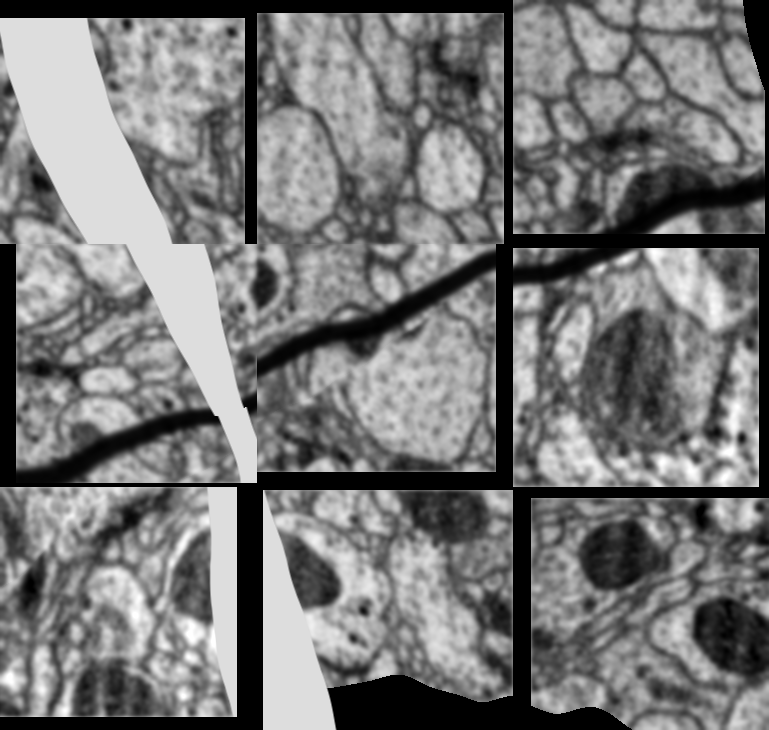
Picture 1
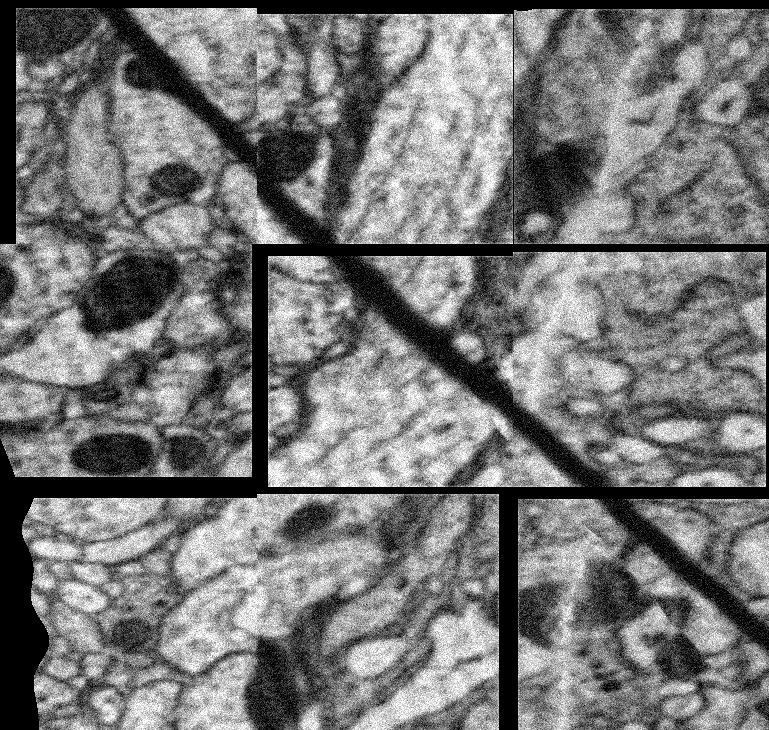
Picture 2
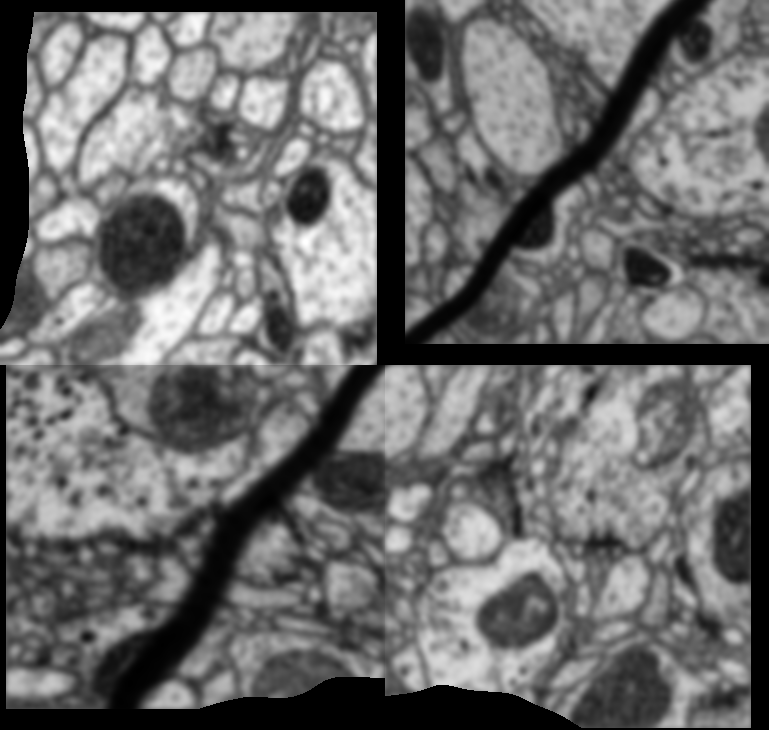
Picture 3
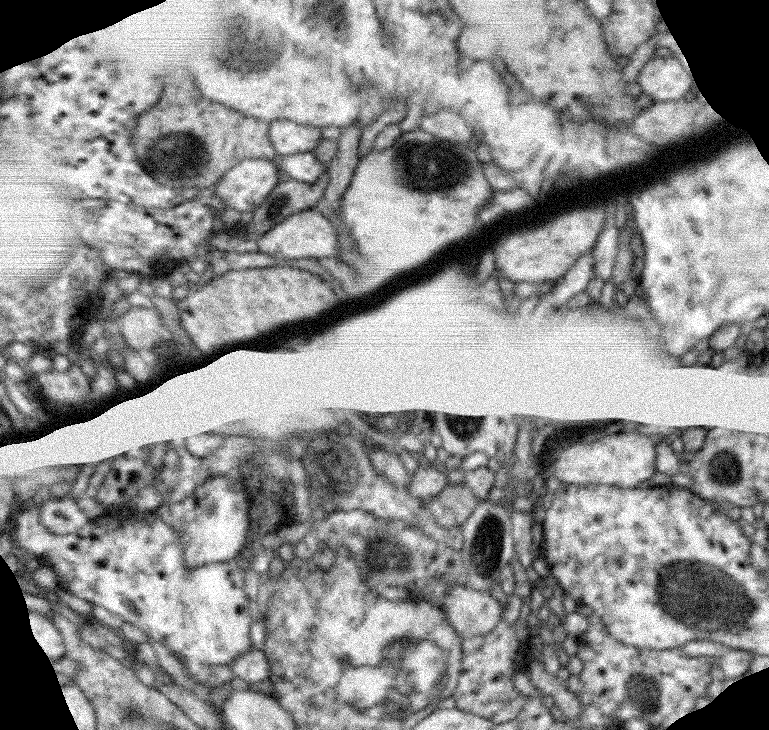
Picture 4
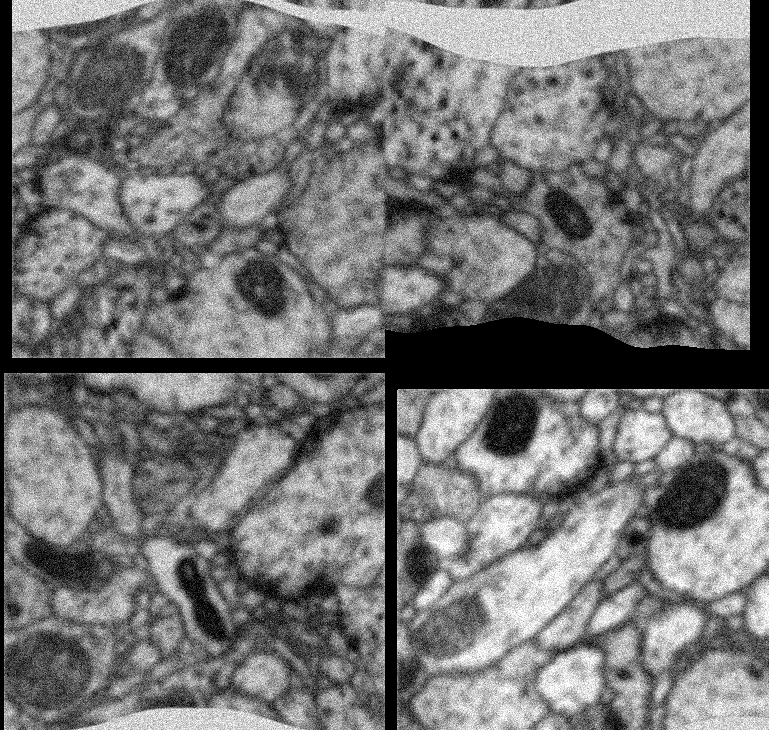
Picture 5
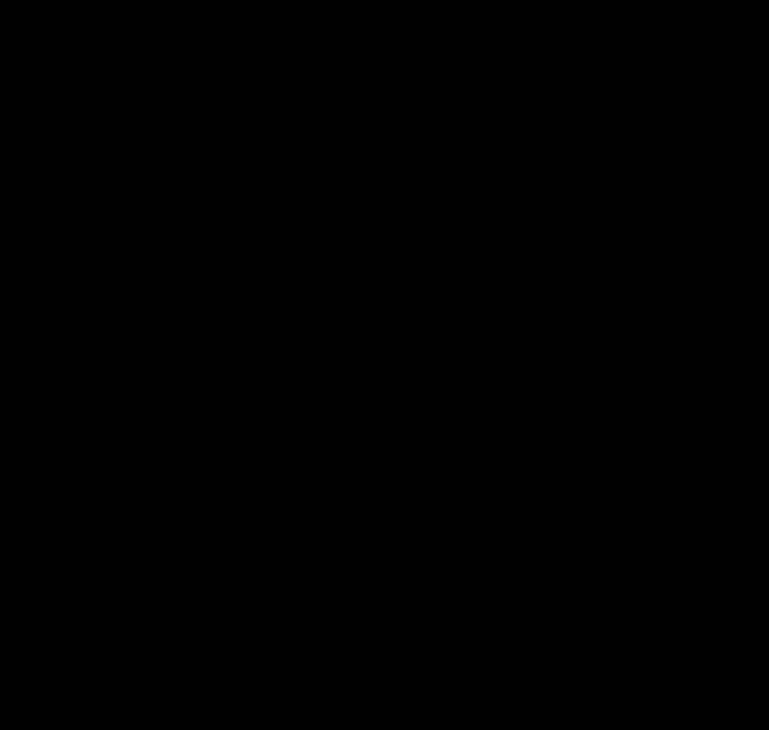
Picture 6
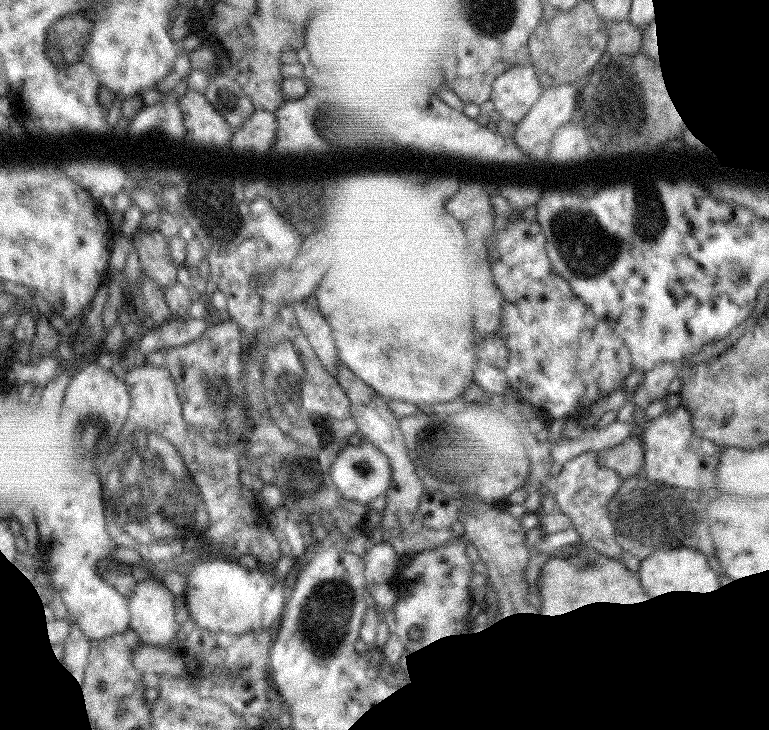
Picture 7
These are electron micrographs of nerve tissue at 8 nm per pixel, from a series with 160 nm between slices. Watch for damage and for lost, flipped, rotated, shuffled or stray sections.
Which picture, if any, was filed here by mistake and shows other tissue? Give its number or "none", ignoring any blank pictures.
2

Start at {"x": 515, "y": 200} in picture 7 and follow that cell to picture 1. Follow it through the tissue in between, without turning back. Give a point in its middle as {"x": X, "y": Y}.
{"x": 572, "y": 340}

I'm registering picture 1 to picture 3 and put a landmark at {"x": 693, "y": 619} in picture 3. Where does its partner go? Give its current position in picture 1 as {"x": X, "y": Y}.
{"x": 27, "y": 635}

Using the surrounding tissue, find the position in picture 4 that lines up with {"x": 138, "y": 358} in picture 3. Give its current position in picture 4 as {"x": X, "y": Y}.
{"x": 220, "y": 85}

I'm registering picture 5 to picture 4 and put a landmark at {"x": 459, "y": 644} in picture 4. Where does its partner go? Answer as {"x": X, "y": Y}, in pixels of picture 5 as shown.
{"x": 261, "y": 709}

